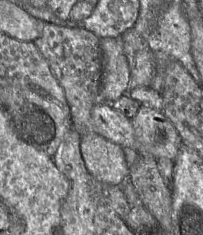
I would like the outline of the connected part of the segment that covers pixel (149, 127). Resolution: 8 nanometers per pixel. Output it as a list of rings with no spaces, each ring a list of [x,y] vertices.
[[[141,104],[131,122],[137,150],[147,151],[156,159],[176,159],[183,142],[163,111]]]

